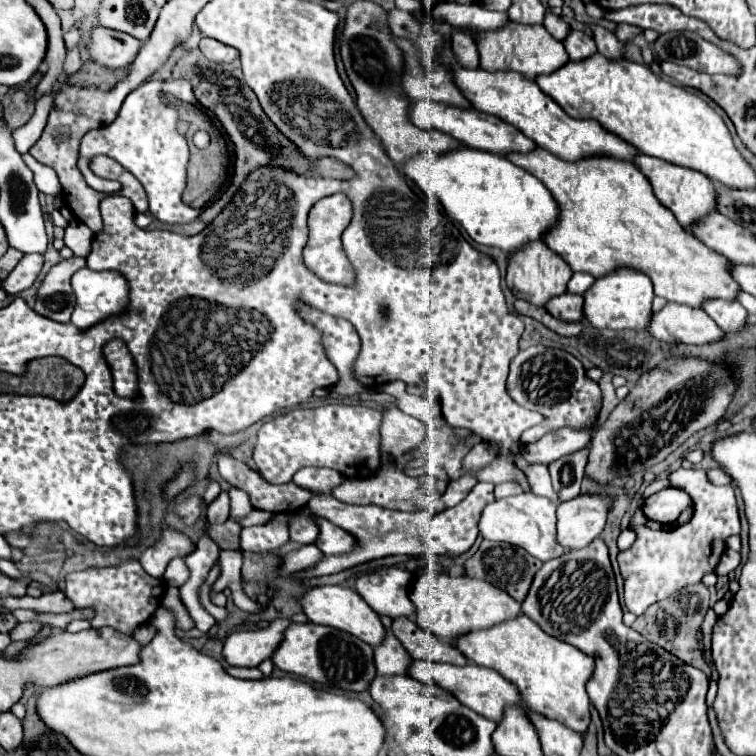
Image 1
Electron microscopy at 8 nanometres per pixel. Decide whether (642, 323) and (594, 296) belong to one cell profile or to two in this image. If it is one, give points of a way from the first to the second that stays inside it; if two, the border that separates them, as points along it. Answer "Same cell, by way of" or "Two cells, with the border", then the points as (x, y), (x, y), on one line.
Same cell, by way of (619, 307)

